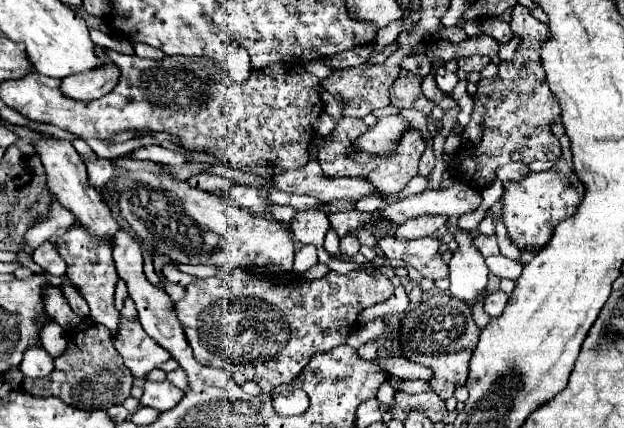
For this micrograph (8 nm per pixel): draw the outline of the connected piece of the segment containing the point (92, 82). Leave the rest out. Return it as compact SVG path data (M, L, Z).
M94 46L94 54L102 60L100 66L62 78L64 94L76 100L94 100L112 92L120 78L120 68L108 58L104 46Z

